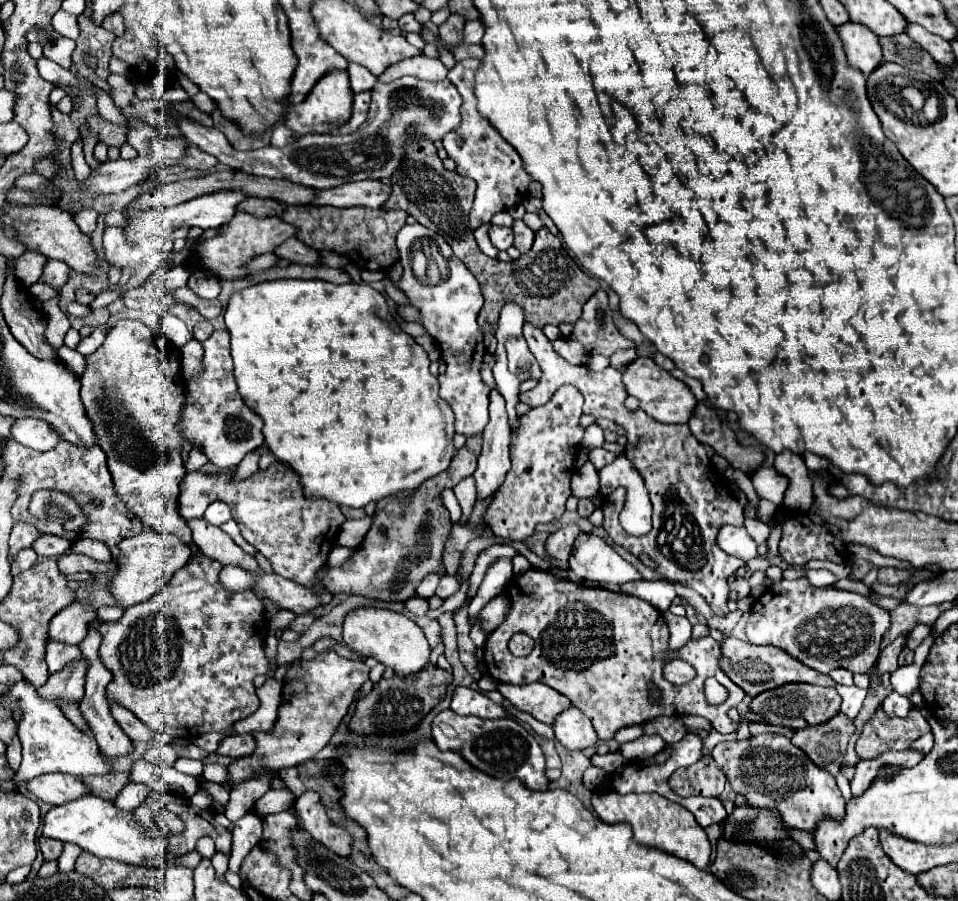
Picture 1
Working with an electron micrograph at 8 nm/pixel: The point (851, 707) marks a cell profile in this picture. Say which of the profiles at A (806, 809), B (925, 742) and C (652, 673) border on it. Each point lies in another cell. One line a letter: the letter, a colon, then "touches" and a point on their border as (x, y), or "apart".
A: apart
B: apart
C: apart

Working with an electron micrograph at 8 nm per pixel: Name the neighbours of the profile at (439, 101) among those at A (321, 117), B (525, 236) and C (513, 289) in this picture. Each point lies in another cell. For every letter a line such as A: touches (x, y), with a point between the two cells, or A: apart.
A: touches (315, 133)
B: apart
C: touches (406, 142)

